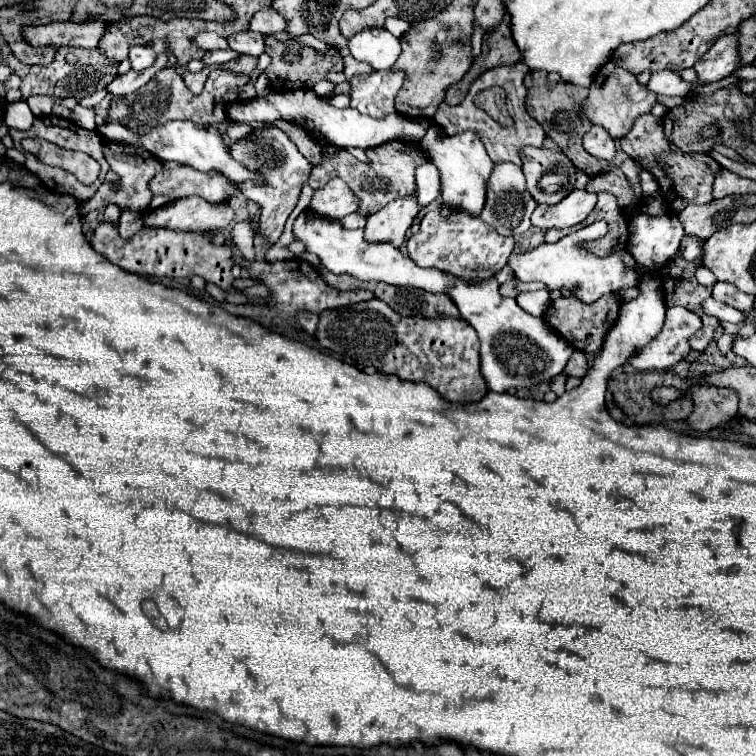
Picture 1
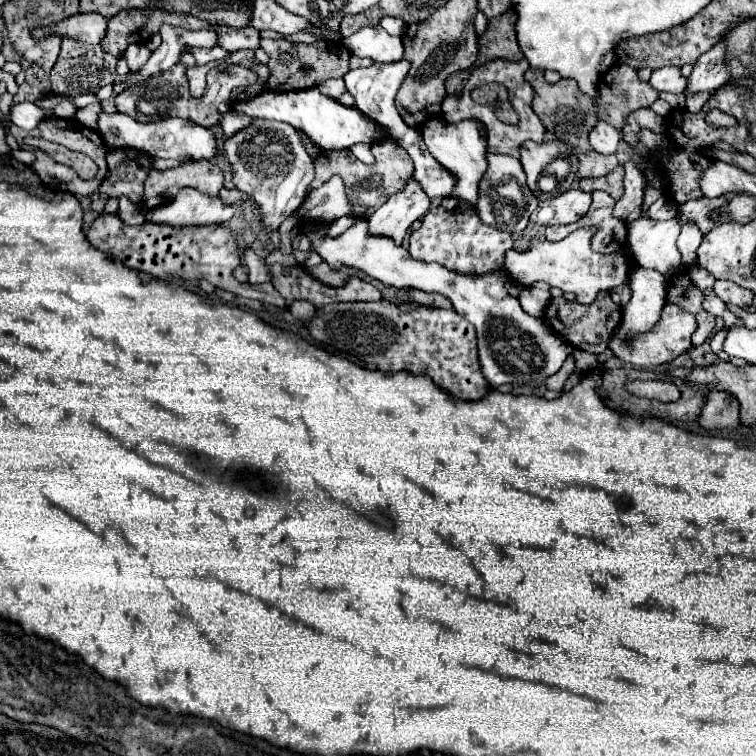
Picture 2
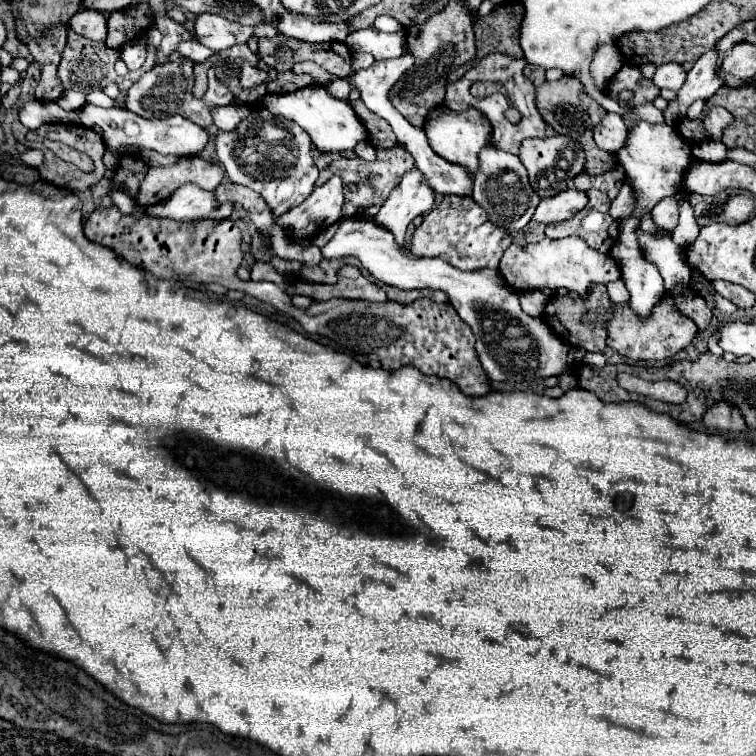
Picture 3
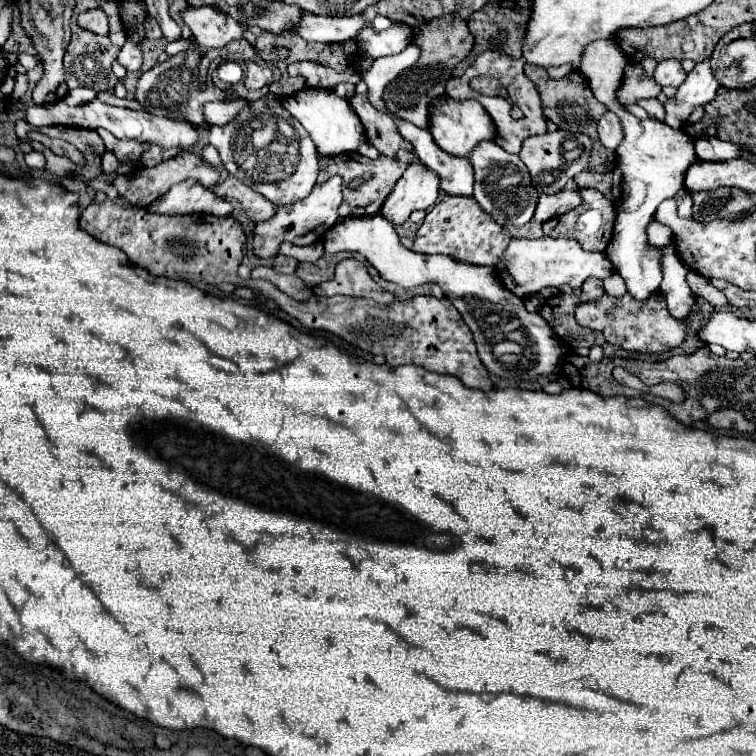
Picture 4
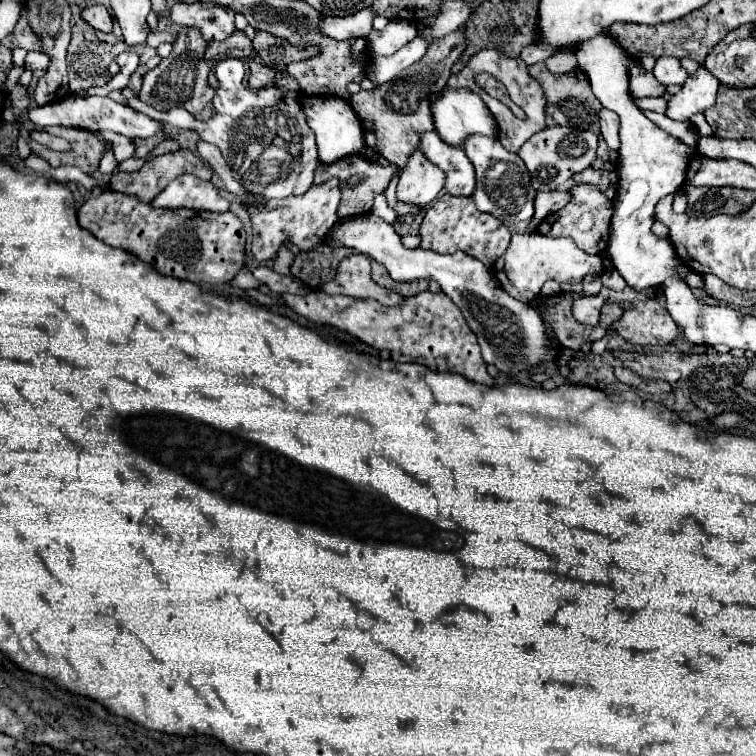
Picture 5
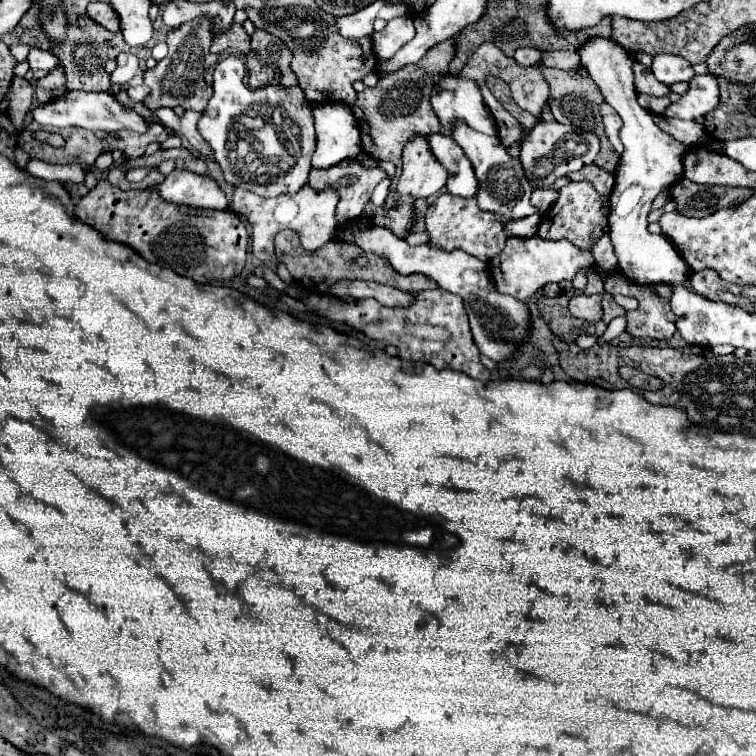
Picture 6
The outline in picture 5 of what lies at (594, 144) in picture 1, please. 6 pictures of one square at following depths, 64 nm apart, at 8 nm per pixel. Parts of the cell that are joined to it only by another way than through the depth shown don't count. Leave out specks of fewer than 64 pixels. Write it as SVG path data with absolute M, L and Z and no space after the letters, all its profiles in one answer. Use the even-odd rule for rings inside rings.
M602 108L600 110L600 134L606 140L608 148L618 150L620 146L620 138L618 138L618 128L620 128L620 120L612 110Z

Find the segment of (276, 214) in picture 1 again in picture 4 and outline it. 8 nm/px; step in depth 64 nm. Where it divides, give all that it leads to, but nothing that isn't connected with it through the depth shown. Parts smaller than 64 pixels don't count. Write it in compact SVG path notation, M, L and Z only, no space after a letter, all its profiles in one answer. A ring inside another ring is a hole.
M266 94L264 98L260 98L256 102L248 102L244 112L240 112L238 118L234 122L230 122L228 126L222 126L222 128L210 126L210 144L218 150L220 160L224 164L224 168L228 170L228 174L238 178L252 190L260 192L274 206L286 206L286 204L304 200L316 184L316 178L318 178L316 146L314 146L310 134L304 130L304 126L298 120L294 120L292 116L288 116L288 112L284 112L280 96Z

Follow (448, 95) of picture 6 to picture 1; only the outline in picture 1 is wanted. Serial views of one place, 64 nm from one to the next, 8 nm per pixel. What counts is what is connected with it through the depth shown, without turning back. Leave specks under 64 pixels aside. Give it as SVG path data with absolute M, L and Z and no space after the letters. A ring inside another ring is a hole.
M432 124L432 128L426 132L420 146L428 156L428 160L432 160L432 164L440 172L442 202L448 204L448 208L458 208L462 212L468 212L470 216L480 216L486 204L486 186L492 174L494 162L484 152L484 144L480 144L478 136L474 132L462 132L454 138L446 138L446 136L440 136L440 132L436 132L436 124Z

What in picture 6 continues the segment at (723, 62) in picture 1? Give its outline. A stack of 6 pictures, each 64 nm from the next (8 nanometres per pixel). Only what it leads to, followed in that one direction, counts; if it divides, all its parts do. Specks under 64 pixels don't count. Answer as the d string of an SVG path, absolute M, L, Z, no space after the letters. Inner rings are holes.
M700 74L700 76L694 76L688 84L690 88L680 96L680 100L666 108L664 112L666 116L694 120L698 116L706 116L720 102L716 76Z

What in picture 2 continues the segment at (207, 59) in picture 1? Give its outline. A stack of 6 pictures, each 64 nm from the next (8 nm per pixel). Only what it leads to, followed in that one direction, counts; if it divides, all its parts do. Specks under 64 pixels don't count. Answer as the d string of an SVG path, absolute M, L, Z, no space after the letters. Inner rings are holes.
M190 48L192 56L196 58L198 64L208 64L214 60L224 60L230 52L224 48Z

